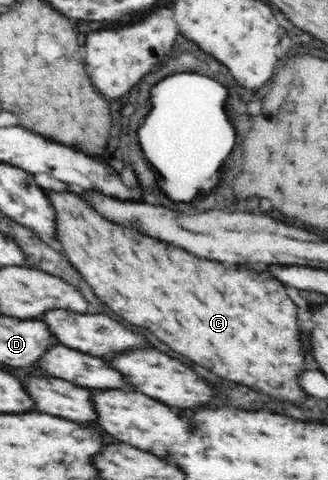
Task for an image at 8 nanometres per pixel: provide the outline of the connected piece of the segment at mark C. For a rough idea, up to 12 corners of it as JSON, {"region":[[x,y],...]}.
{"region":[[46,192],[68,265],[129,324],[301,406],[297,306]]}

